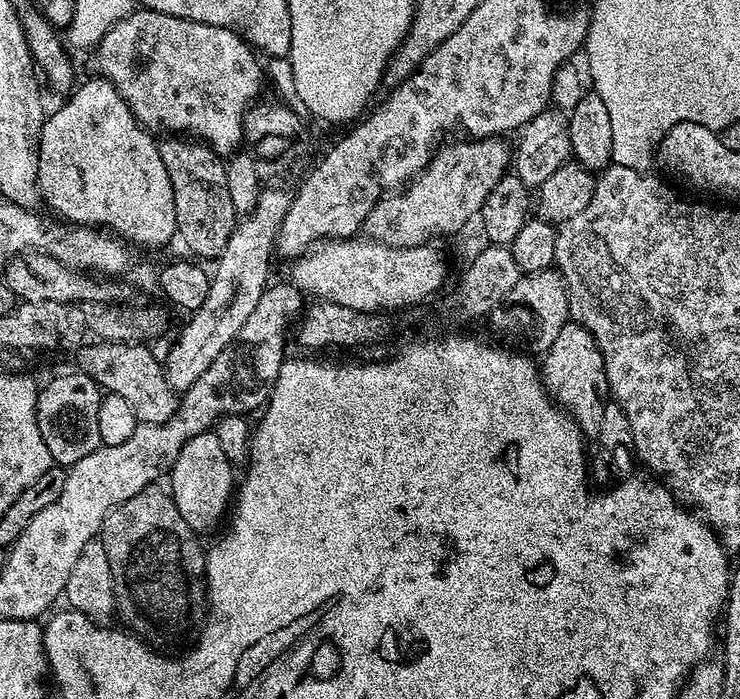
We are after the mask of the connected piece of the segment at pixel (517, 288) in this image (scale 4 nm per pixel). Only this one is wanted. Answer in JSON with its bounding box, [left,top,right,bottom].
[491,270,570,354]

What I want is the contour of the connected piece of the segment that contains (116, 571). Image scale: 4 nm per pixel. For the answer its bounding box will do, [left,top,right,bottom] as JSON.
[98,486,206,645]

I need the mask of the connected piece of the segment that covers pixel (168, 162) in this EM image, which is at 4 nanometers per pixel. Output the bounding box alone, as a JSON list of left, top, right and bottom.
[159,134,238,262]

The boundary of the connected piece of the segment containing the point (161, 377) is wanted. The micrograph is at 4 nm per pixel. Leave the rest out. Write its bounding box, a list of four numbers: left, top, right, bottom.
[79,342,180,424]

